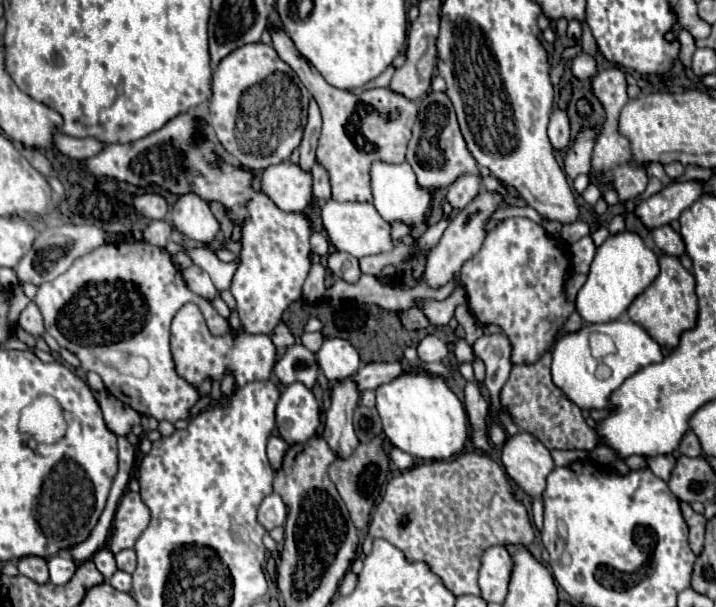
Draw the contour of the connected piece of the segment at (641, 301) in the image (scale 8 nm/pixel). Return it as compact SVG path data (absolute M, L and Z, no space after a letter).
M661 256L659 258L661 274L655 278L655 282L635 298L635 302L629 306L627 314L633 322L641 324L653 340L657 340L663 348L673 350L679 344L681 332L693 330L697 324L697 296L695 296L695 278L691 272L687 272L679 258L675 256Z

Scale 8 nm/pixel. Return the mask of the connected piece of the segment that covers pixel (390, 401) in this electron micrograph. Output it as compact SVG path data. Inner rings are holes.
M421 362L411 364L409 372L397 376L389 384L375 388L377 412L389 442L419 460L447 460L463 450L469 428L467 412L441 376L433 376Z

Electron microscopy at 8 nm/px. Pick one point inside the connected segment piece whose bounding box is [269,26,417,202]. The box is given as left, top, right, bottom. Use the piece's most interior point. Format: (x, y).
(358, 129)

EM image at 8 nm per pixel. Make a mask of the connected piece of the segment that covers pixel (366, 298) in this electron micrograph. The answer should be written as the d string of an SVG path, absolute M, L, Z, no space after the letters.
M363 274L357 284L347 284L343 280L337 280L331 288L327 288L327 296L333 302L353 298L353 300L359 300L363 304L377 304L385 310L403 312L403 310L409 310L411 306L415 306L419 300L427 300L427 298L445 300L445 298L449 298L453 294L457 282L459 282L459 276L453 276L453 280L449 280L449 284L441 286L441 288L429 288L427 284L421 282L415 288L403 290L403 288L393 288L393 286L383 284L375 276Z

